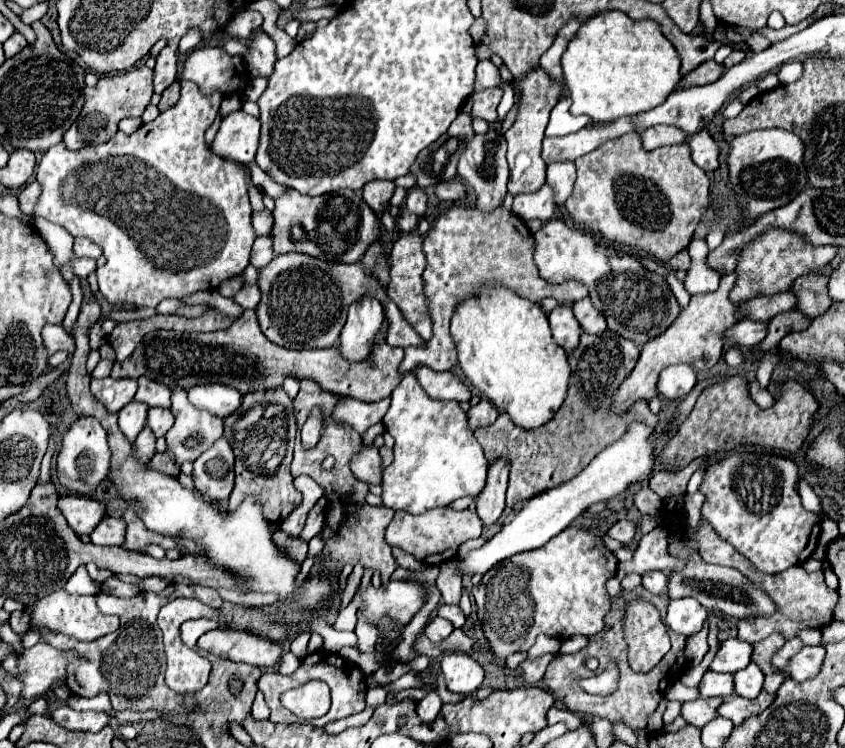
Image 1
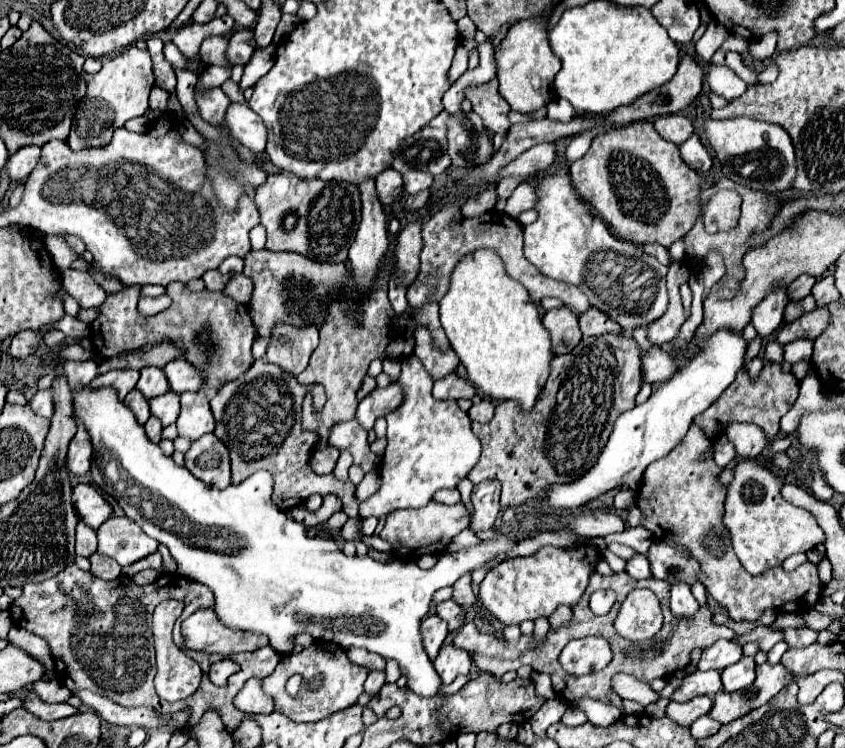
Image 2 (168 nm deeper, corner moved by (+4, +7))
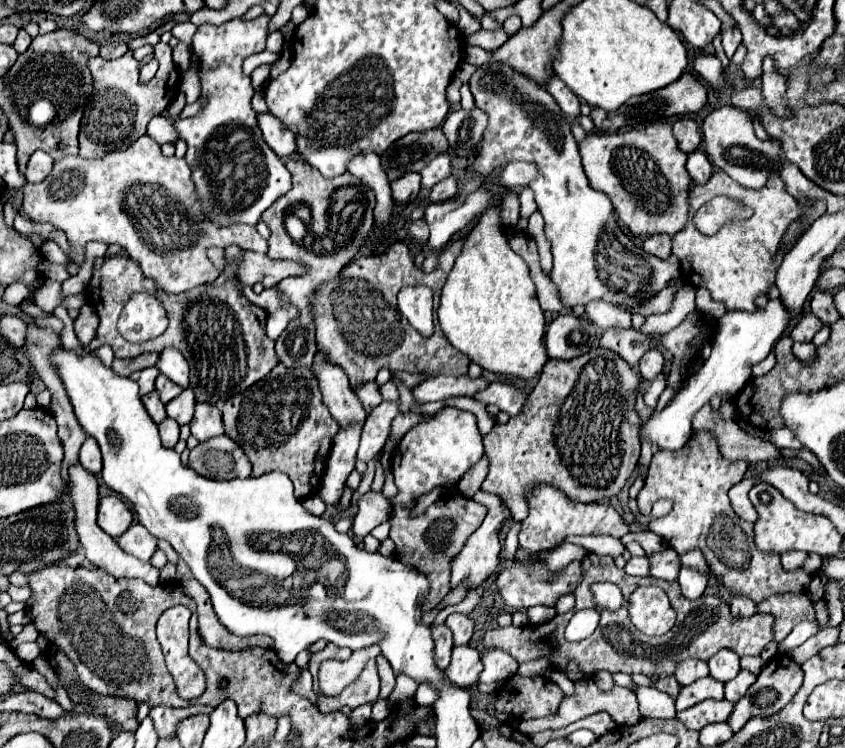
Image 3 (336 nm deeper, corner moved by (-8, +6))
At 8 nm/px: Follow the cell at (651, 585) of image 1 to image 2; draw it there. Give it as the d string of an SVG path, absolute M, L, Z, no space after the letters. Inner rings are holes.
M633 555L627 561L627 569L625 569L633 579L649 579L651 577L651 569L649 569L649 561L645 555Z

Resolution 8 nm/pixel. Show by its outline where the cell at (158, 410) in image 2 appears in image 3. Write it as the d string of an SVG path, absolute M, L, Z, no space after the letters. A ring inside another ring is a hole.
M185 388L177 398L173 398L169 404L165 404L167 416L177 420L181 426L189 424L193 418L193 408L195 408L195 394L191 388Z

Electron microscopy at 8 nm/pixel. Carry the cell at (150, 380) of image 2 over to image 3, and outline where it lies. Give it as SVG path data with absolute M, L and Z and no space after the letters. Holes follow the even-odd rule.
M157 376L157 382L155 382L155 390L159 392L159 396L161 396L161 402L163 404L167 404L169 400L173 400L175 396L179 396L181 392L183 392L183 388L179 388L179 386L175 386L167 376Z

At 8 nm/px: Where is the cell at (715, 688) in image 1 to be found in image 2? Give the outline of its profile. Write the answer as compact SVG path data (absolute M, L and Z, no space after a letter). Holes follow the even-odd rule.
M695 671L693 675L687 675L681 685L671 695L671 701L689 701L699 695L713 697L721 689L721 675L717 671Z

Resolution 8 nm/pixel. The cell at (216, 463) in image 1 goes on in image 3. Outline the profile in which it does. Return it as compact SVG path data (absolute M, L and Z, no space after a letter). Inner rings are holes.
M227 436L199 442L191 450L189 466L211 480L233 480L251 476L251 464L245 452Z

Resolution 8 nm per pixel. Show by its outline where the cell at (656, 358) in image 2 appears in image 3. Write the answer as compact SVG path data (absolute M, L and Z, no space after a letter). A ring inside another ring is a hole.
M655 348L655 350L649 350L643 354L641 362L639 362L639 372L645 380L653 380L657 374L663 372L663 366L665 366L665 358L663 354Z

